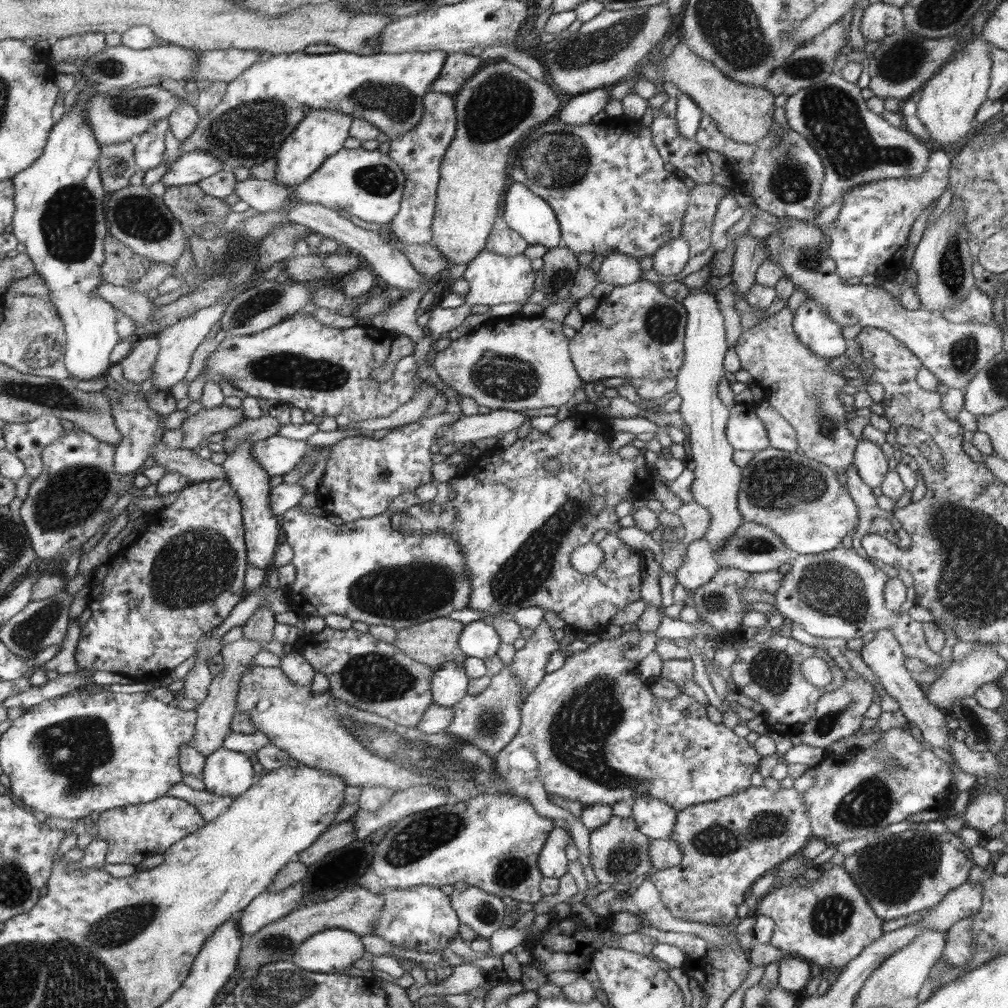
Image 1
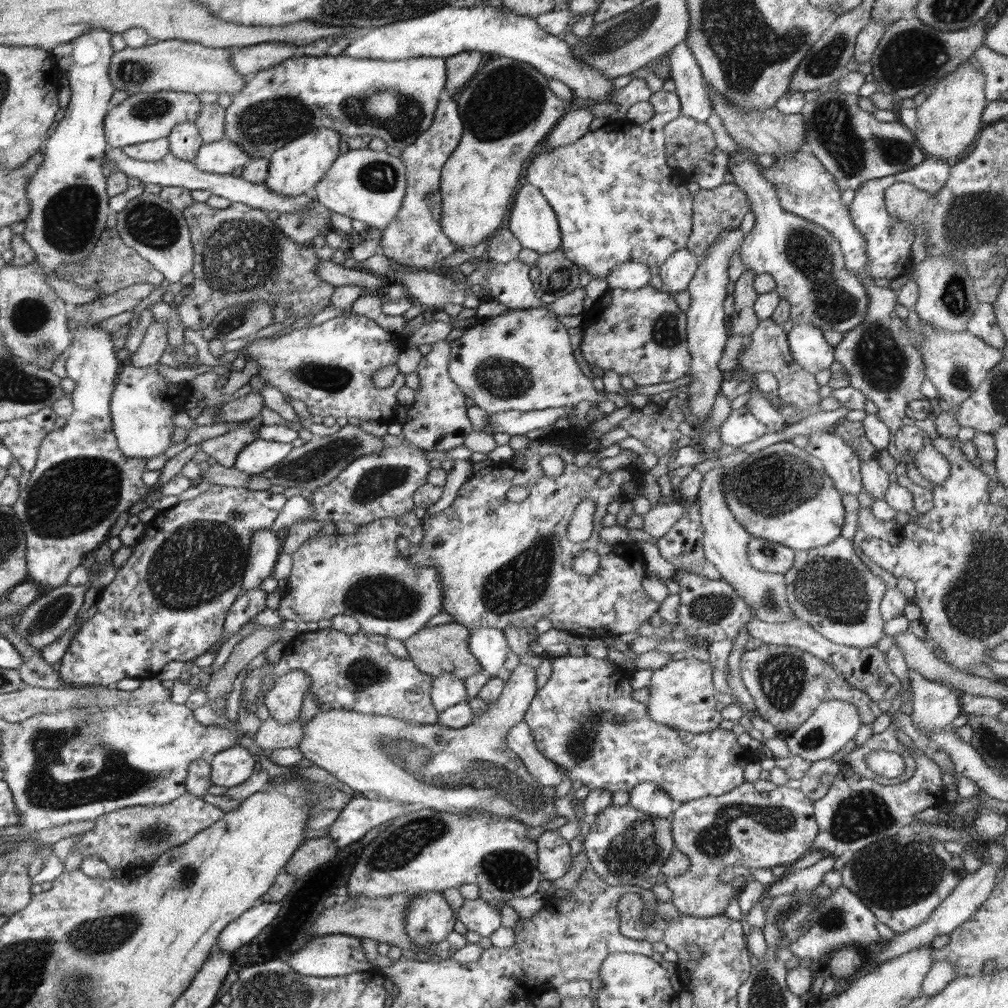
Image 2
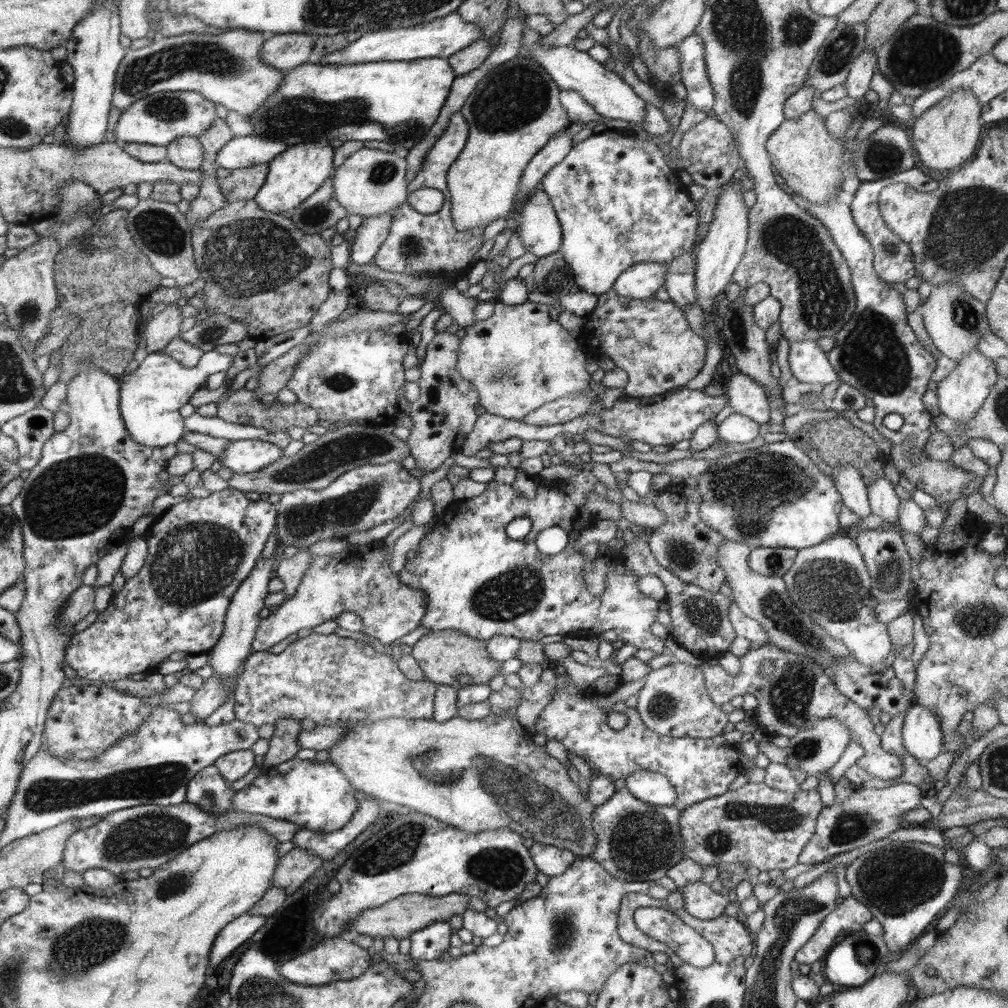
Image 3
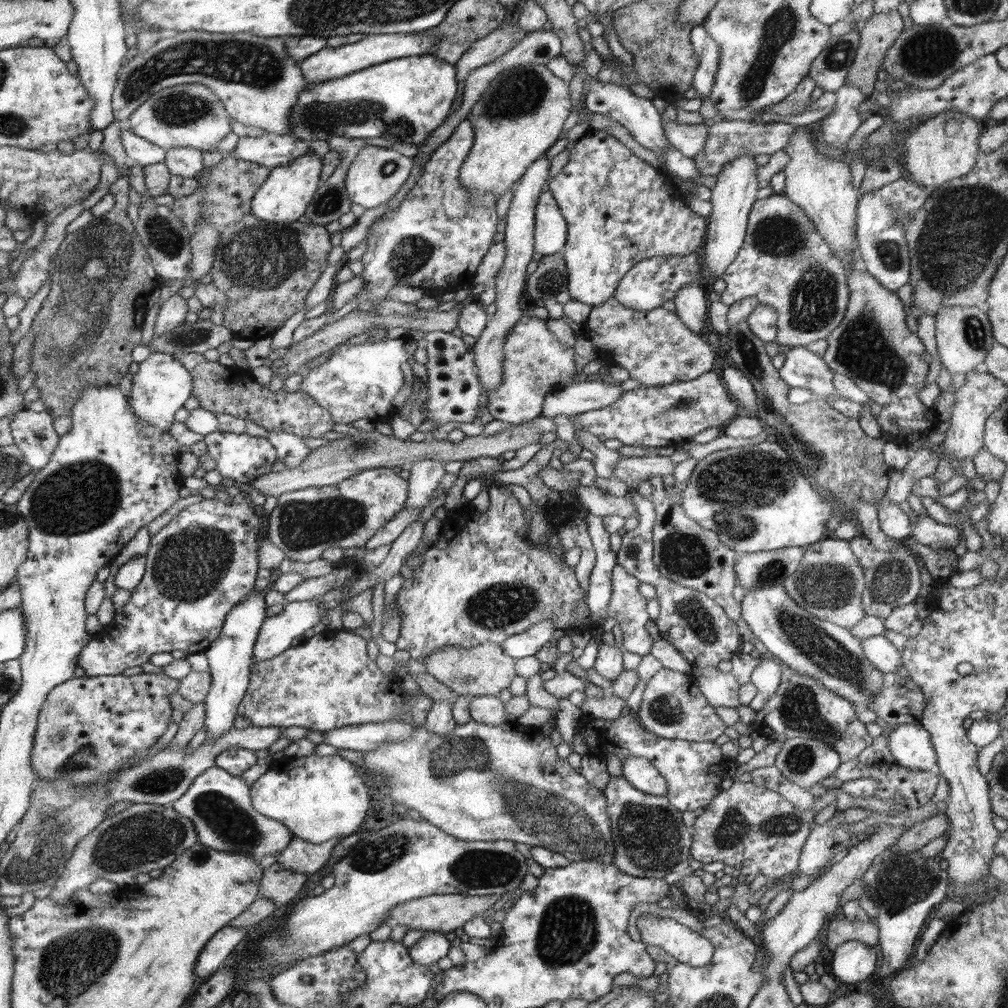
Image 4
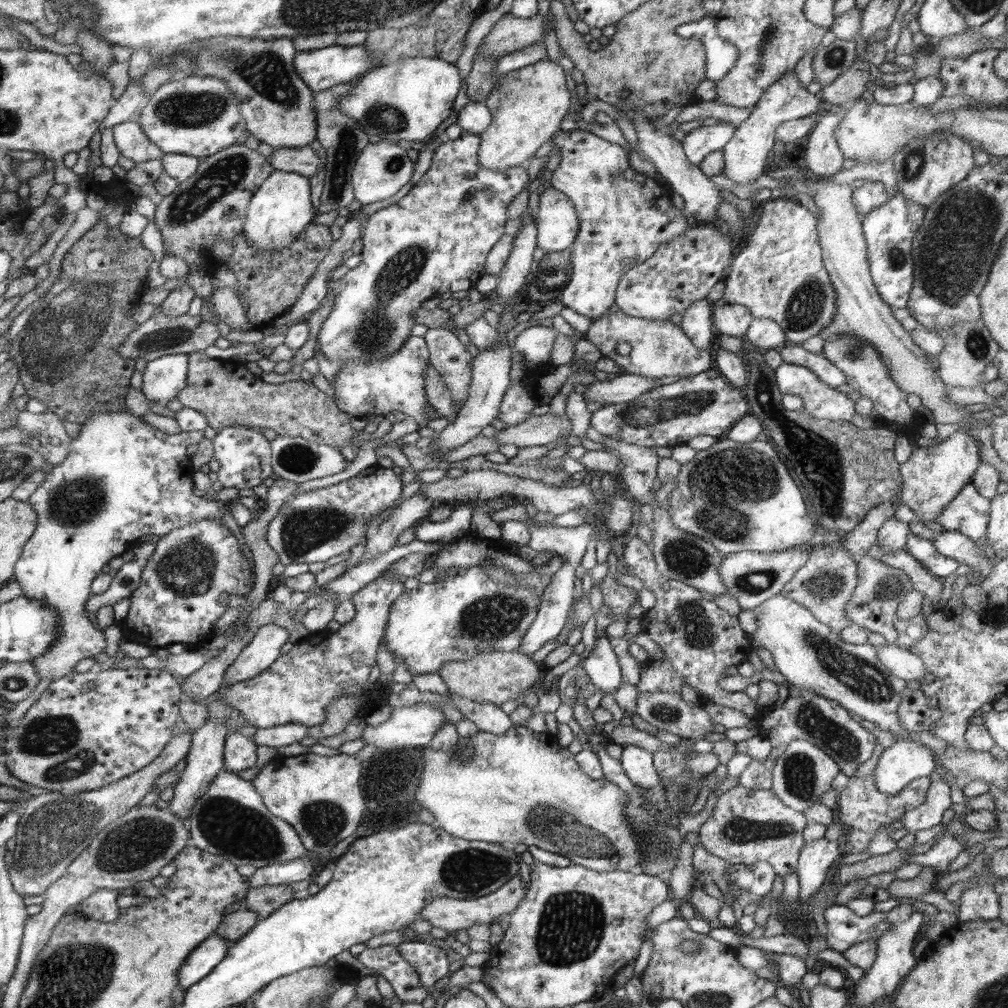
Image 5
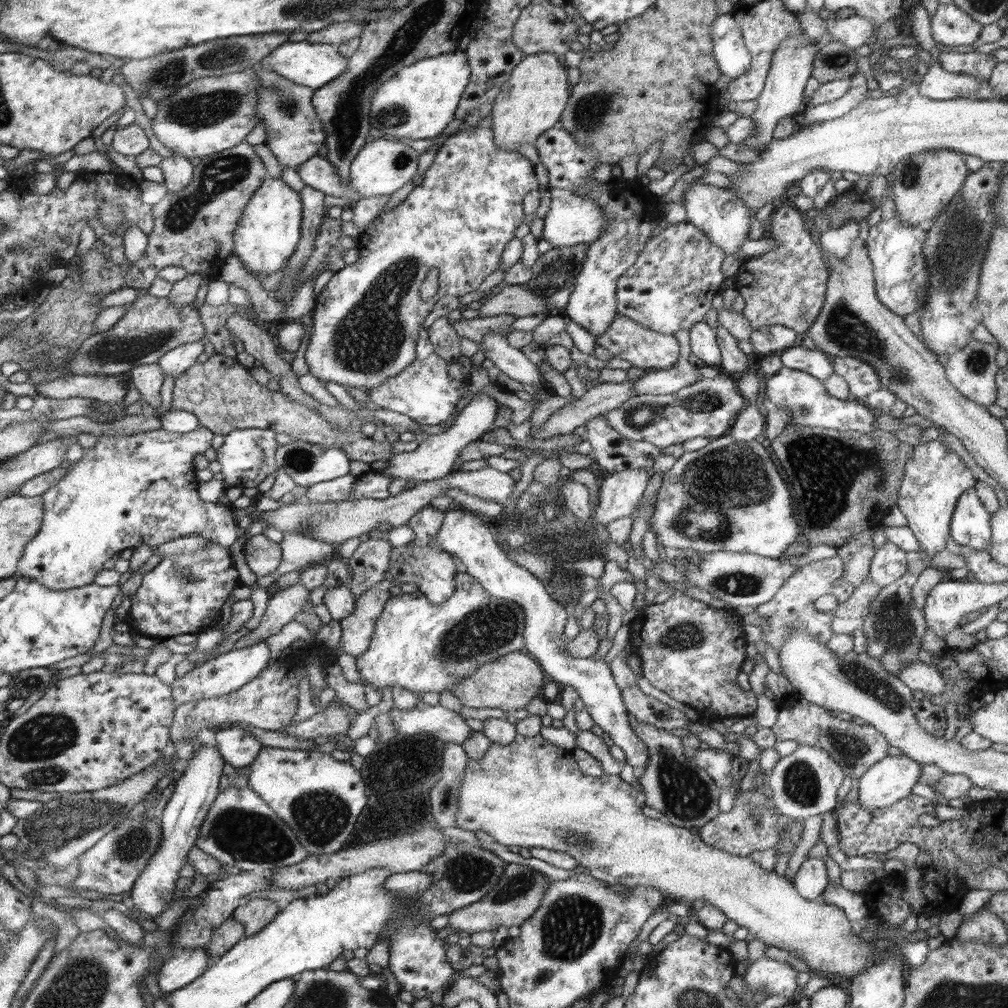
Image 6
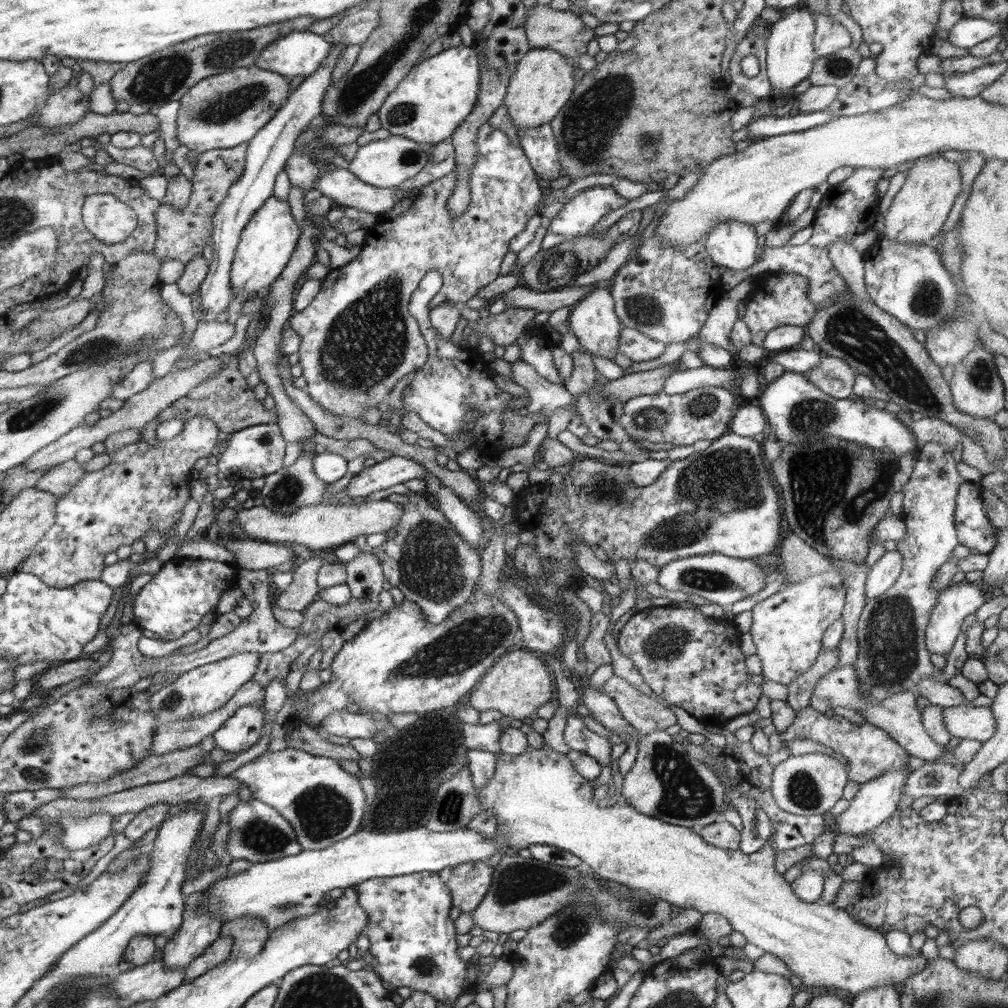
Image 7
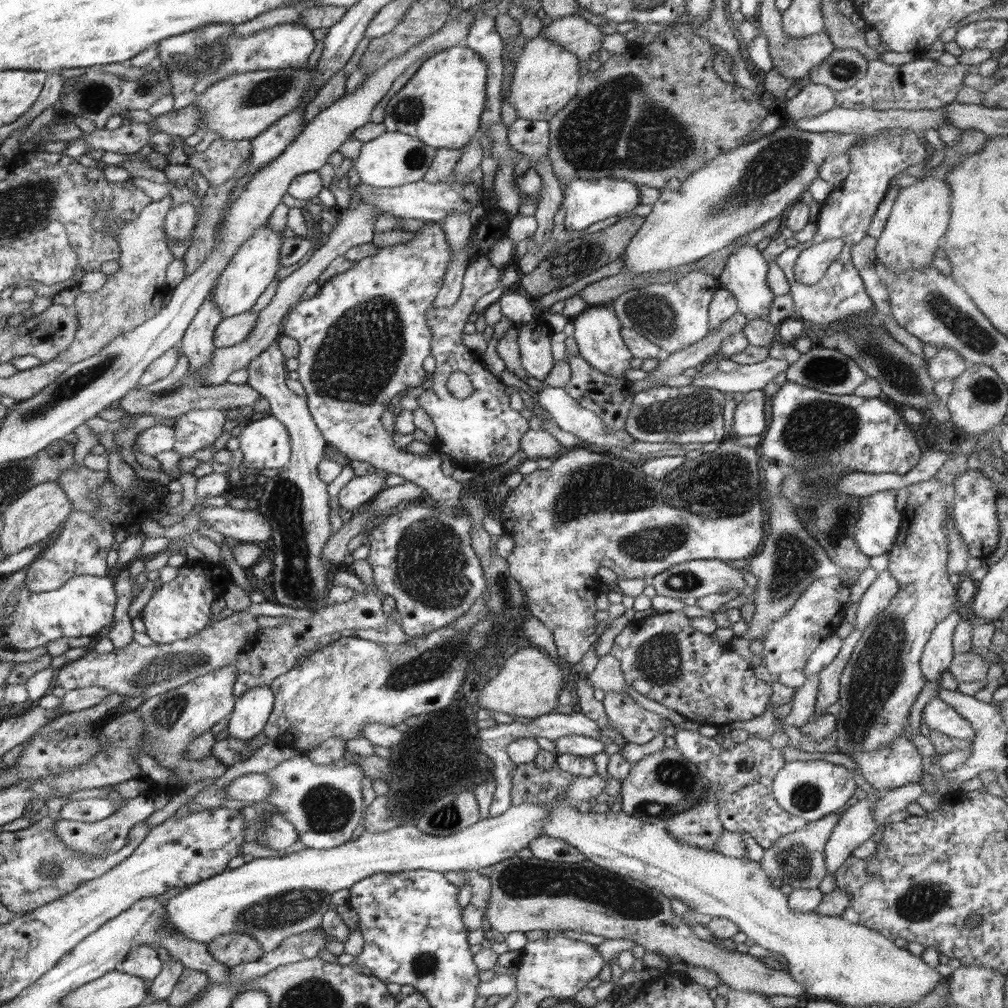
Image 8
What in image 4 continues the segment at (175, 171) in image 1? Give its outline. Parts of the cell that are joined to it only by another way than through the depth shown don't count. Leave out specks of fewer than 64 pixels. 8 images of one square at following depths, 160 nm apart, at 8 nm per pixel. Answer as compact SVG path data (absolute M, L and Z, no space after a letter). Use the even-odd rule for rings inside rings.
M267 134L260 137L240 137L236 149L229 154L238 160L248 160L267 168L288 166L306 155L310 147L296 136Z

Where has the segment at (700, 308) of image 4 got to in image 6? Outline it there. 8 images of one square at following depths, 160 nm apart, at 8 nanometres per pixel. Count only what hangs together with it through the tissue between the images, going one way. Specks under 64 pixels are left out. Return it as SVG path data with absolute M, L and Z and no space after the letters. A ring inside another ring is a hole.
M703 319L688 330L690 352L705 362L706 365L718 367L721 363L721 350L717 343L717 334Z

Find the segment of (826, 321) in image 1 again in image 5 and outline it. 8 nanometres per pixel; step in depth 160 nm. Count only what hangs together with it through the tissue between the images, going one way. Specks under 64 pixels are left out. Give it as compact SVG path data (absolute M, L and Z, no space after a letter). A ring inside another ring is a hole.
M783 362L775 368L775 381L782 395L799 396L813 418L850 421L854 417L855 402L822 382L809 368Z

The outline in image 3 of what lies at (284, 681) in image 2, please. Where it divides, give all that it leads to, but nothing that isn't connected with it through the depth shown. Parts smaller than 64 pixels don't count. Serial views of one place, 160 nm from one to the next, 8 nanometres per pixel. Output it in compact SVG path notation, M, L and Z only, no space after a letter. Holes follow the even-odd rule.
M281 718L277 724L274 724L275 731L269 740L270 749L263 756L261 773L265 773L270 768L283 764L296 757L301 750L298 744L299 732L301 732L301 723L293 718Z

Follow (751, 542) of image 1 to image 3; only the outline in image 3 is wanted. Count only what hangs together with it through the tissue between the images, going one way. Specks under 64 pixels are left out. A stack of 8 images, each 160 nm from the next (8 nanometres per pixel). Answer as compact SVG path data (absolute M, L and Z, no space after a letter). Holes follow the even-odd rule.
M759 546L750 551L748 566L764 577L783 577L793 565L796 549Z

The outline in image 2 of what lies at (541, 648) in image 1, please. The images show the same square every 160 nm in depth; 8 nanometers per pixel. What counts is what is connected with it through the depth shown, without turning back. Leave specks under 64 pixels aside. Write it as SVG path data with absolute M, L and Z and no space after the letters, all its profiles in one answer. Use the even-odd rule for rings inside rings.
M520 663L512 671L510 679L504 682L504 691L498 701L468 726L459 729L438 723L413 723L389 716L360 714L352 710L320 708L308 723L300 722L304 736L296 748L304 754L304 758L330 772L358 794L376 792L380 798L412 804L412 811L422 810L426 806L456 814L482 810L491 817L513 818L529 828L536 828L559 816L554 805L556 790L538 783L521 759L506 746L505 739L508 730L524 720L536 695L536 674L536 669Z

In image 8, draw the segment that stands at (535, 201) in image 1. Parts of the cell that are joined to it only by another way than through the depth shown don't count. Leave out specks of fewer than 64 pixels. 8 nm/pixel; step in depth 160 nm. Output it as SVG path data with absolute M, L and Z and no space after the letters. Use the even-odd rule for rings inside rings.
M574 178L561 186L563 193L562 206L566 210L564 225L566 230L585 230L591 224L613 216L628 216L636 206L640 205L640 190L636 184L614 178Z

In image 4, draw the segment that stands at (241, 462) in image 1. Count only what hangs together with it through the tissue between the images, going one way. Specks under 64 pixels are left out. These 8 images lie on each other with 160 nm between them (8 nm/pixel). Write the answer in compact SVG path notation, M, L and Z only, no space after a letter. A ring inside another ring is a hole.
M253 590L245 600L239 602L226 617L221 636L206 652L210 664L210 693L204 700L207 740L226 734L234 727L234 720L239 714L239 705L248 692L254 663L253 650L267 618L264 596L265 592Z

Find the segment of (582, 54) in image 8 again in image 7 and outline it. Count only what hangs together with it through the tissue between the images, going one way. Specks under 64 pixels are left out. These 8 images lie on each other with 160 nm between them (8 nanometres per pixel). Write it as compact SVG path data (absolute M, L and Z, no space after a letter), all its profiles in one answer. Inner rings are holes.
M538 3L525 15L525 33L532 49L550 49L568 58L586 54L588 42L596 38L593 28L586 26L572 11L552 9L549 5Z

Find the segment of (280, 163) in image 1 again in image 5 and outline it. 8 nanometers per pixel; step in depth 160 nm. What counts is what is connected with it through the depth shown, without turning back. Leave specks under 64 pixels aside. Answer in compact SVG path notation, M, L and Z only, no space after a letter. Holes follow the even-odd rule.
M274 170L252 196L247 212L243 228L247 242L256 244L259 250L275 250L289 246L313 223L316 215L310 179L300 174Z

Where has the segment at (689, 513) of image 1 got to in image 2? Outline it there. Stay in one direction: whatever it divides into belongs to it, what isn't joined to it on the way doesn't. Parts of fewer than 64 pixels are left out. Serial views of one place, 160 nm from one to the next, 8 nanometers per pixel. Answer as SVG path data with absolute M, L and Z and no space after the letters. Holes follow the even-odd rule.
M676 500L672 503L658 503L642 515L643 527L641 529L654 538L660 538L676 524L677 520L684 518L686 513L687 505Z

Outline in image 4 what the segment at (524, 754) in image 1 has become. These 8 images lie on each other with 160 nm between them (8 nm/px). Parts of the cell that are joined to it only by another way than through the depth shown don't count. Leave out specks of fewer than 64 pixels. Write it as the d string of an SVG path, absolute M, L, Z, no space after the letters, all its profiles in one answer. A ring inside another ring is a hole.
M583 713L577 723L576 733L580 732L586 738L588 756L594 756L603 761L611 756L617 756L621 762L624 762L630 756L646 758L659 771L659 774L667 780L668 792L666 795L678 810L688 812L689 810L695 811L697 808L705 809L710 801L723 790L720 783L728 776L731 761L722 758L720 746L716 745L714 741L688 742L687 740L660 738L647 729L642 729L640 725L642 724L632 716L632 713L624 717L620 716L616 720L594 720L591 715Z

